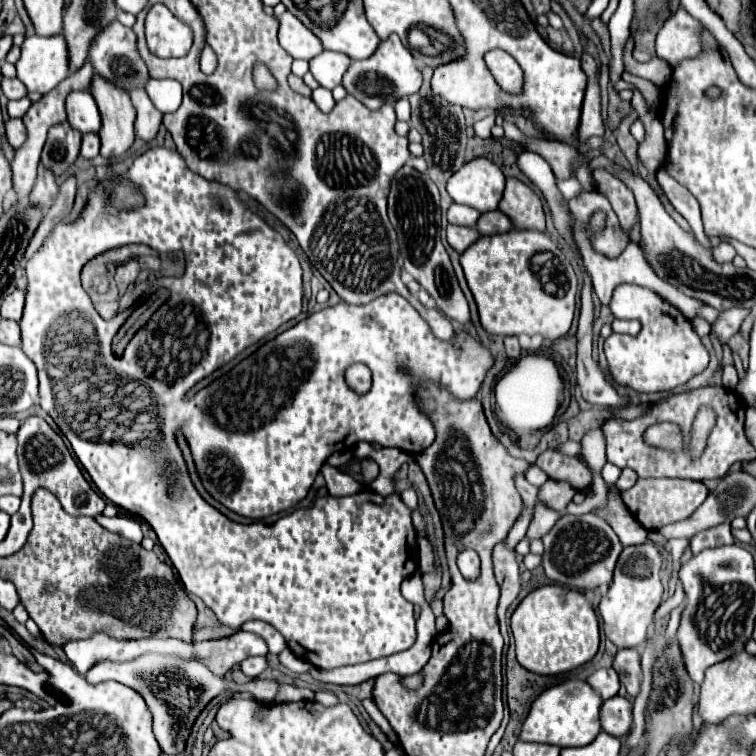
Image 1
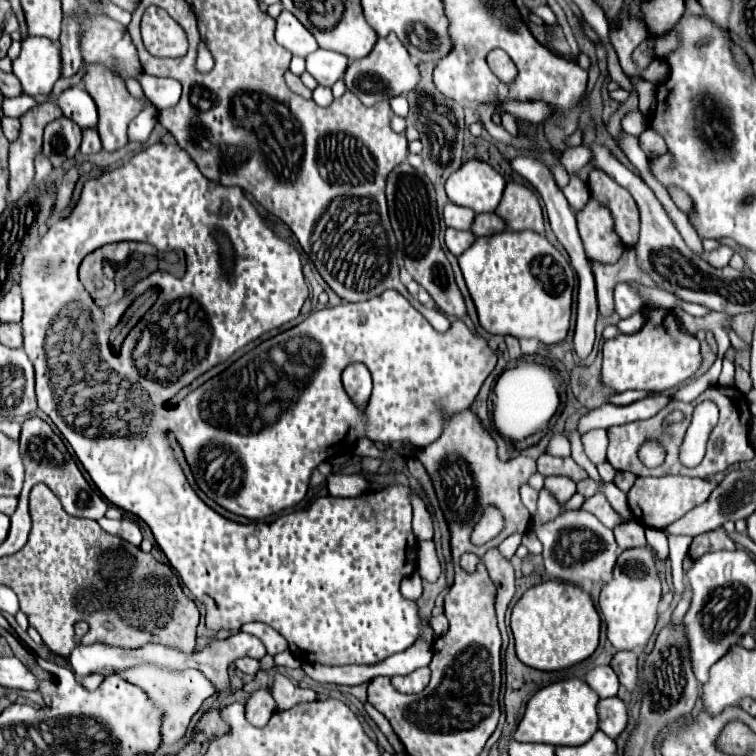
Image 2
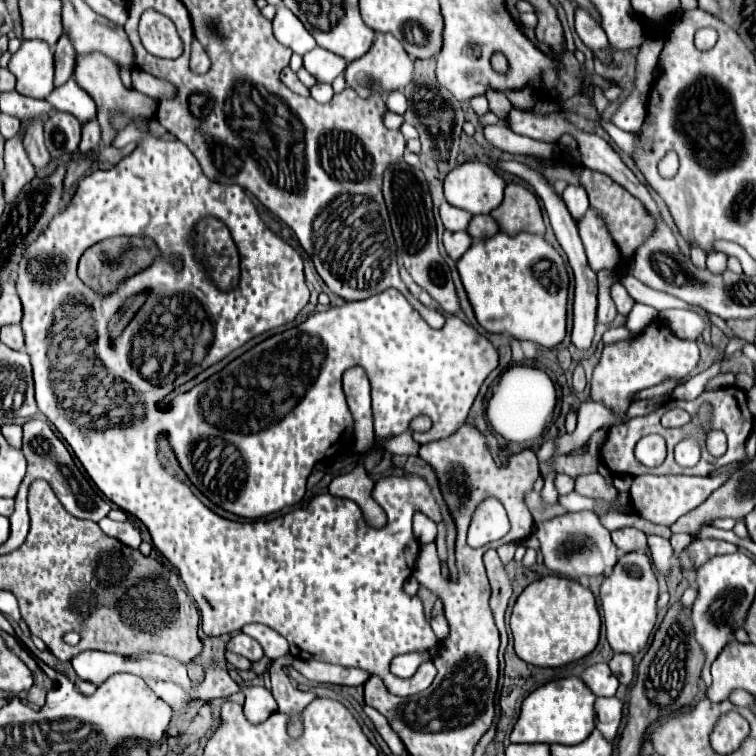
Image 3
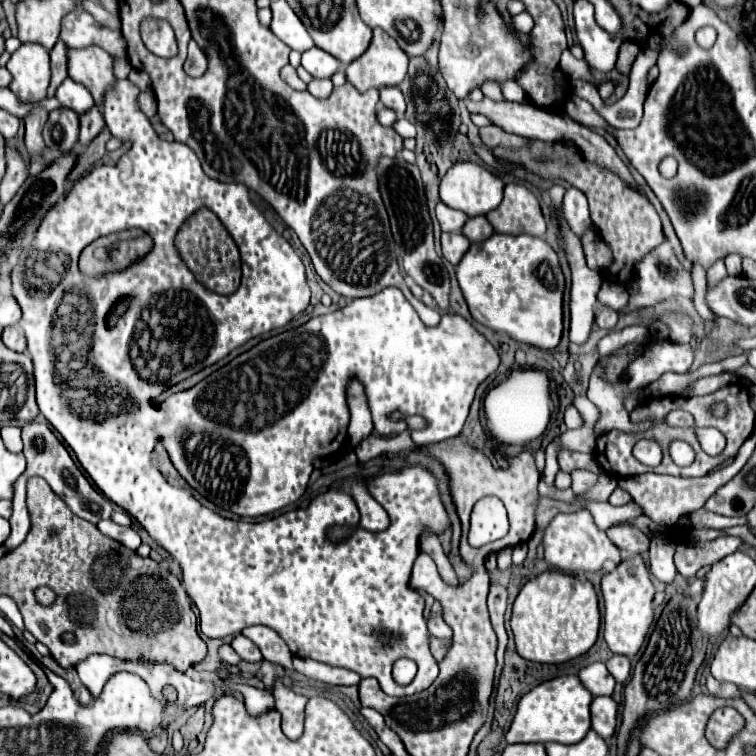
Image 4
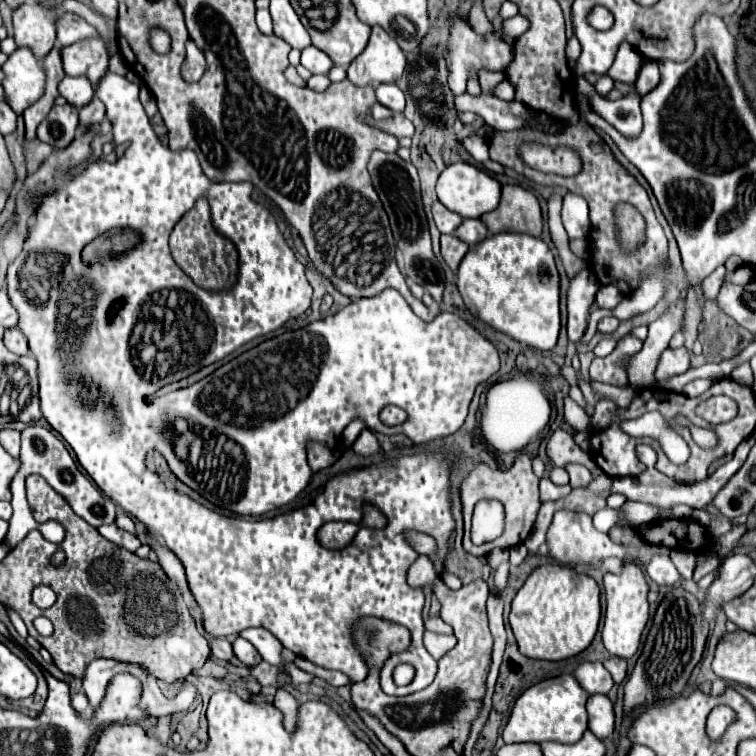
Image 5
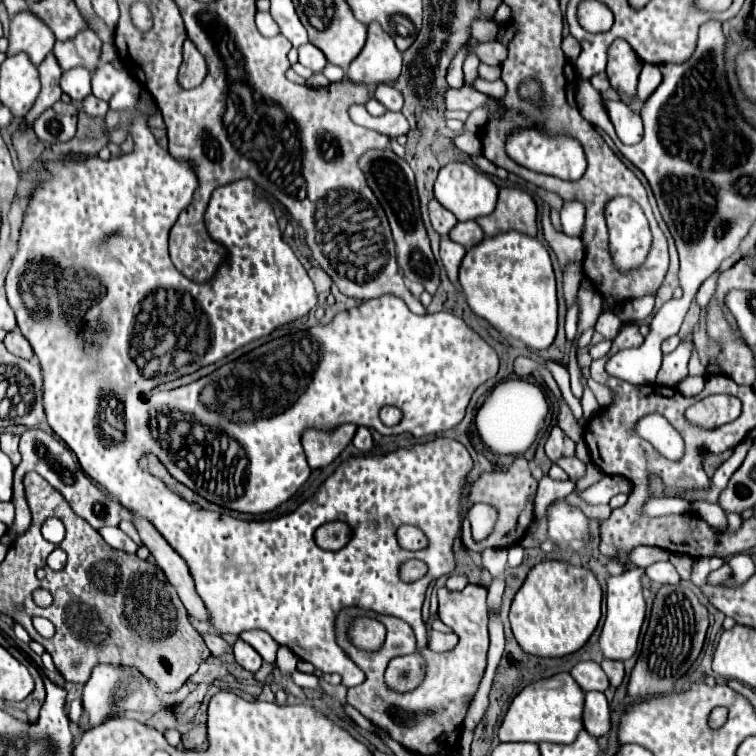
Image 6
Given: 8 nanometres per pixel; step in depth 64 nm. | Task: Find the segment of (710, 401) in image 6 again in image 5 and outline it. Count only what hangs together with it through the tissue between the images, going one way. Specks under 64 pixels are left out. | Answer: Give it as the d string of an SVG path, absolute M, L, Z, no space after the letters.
M712 396L704 400L700 406L696 406L696 414L710 424L720 424L732 420L738 414L738 408L736 402L732 402L726 396Z

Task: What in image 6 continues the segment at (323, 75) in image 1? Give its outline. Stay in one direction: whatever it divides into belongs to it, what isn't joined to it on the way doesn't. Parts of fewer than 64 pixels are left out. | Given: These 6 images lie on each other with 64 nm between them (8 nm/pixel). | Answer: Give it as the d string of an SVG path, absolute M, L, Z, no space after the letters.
M304 44L298 48L298 62L314 72L320 72L326 66L326 56L312 44Z

